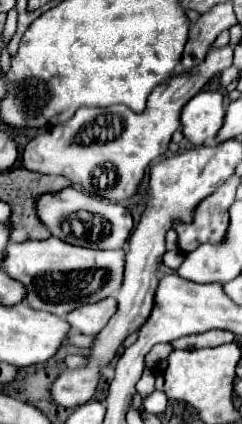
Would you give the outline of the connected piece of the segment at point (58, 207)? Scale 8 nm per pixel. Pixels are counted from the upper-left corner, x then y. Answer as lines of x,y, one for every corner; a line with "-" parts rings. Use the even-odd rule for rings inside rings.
72,187
62,189
56,195
40,197
38,213
54,237
60,237
62,241
68,241
68,243
80,245
80,247
120,249
126,245
126,241
134,229
132,215
122,203
114,203
110,199
96,199
88,193
84,193
80,189
72,189

